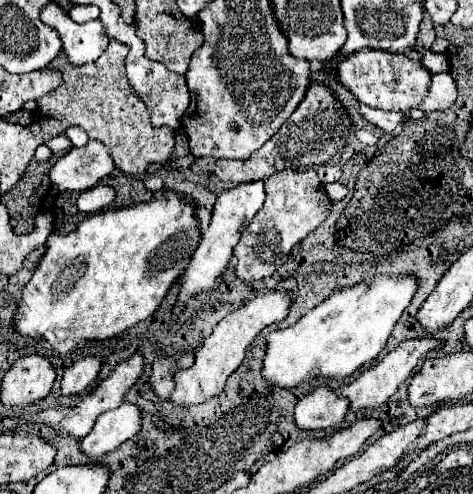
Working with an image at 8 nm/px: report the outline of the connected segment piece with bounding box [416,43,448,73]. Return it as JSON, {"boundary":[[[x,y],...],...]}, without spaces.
{"boundary":[[[416,43],[416,51],[424,55],[422,63],[424,63],[424,67],[426,67],[430,73],[448,71],[448,59],[446,59],[446,55],[436,55],[436,53],[428,51],[428,49],[424,49],[420,43]]]}

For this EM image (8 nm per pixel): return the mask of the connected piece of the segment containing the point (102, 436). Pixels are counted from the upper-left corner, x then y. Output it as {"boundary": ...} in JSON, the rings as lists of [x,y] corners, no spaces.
{"boundary":[[[122,403],[118,409],[106,411],[98,417],[90,435],[80,439],[80,451],[88,457],[100,459],[114,451],[126,439],[134,437],[140,429],[140,409],[130,403]]]}

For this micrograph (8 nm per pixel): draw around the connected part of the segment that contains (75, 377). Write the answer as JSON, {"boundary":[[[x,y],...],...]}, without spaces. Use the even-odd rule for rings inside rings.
{"boundary":[[[84,357],[76,361],[72,367],[64,371],[62,377],[62,395],[74,395],[74,393],[86,393],[92,389],[98,381],[100,371],[100,359],[98,357]]]}

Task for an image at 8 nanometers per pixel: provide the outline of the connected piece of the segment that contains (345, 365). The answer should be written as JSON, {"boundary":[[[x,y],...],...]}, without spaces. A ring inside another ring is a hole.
{"boundary":[[[376,277],[330,295],[294,325],[266,335],[262,379],[280,389],[300,387],[318,375],[338,381],[346,379],[380,355],[416,289],[414,277]]]}

